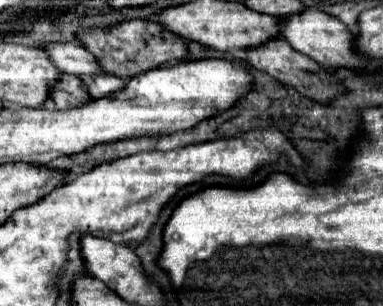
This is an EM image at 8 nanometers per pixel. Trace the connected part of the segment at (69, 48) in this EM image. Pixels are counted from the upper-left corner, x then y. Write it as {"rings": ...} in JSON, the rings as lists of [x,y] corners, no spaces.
{"rings":[[[67,42],[67,44],[47,44],[45,52],[55,62],[55,66],[67,74],[77,76],[97,76],[103,74],[101,66],[97,64],[97,58],[85,50],[79,42]]]}

